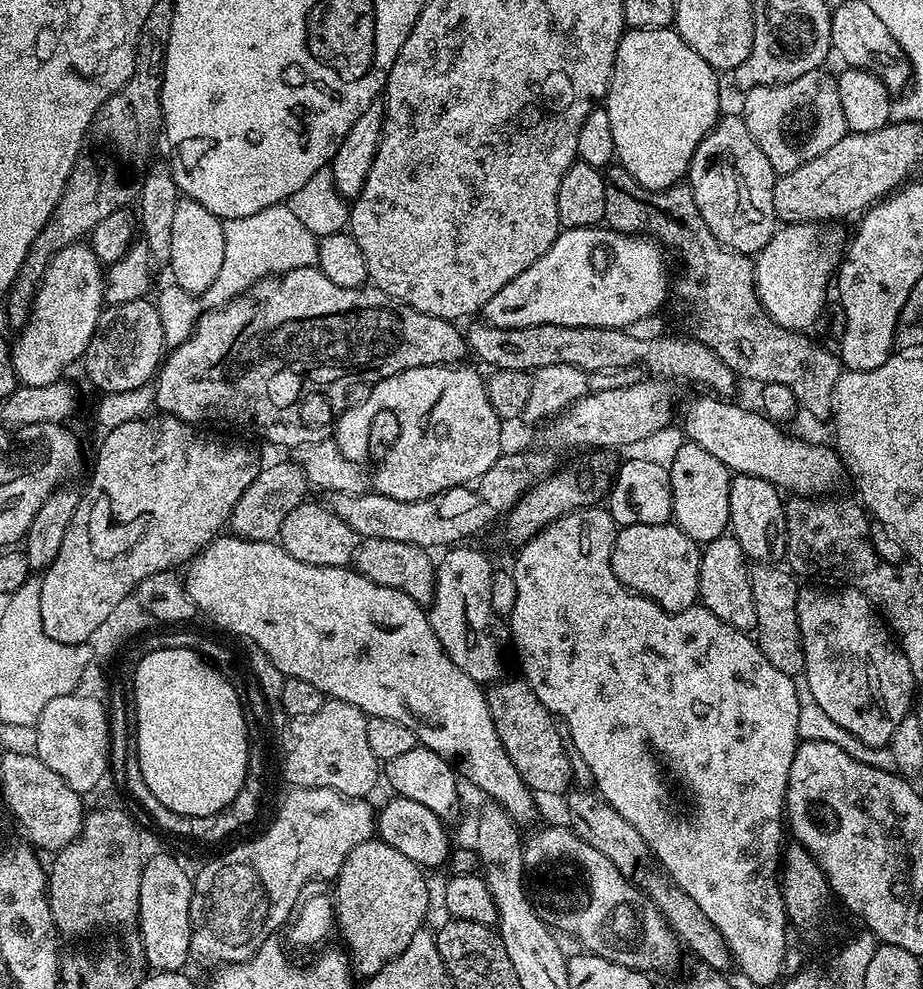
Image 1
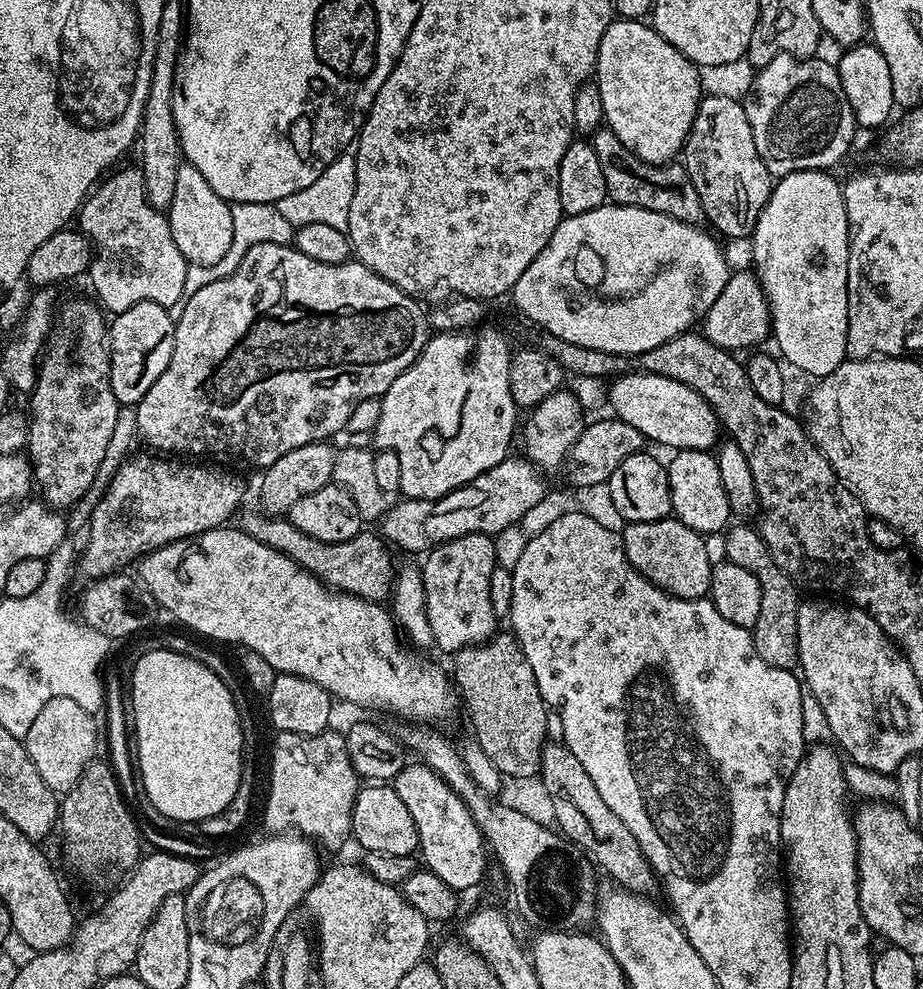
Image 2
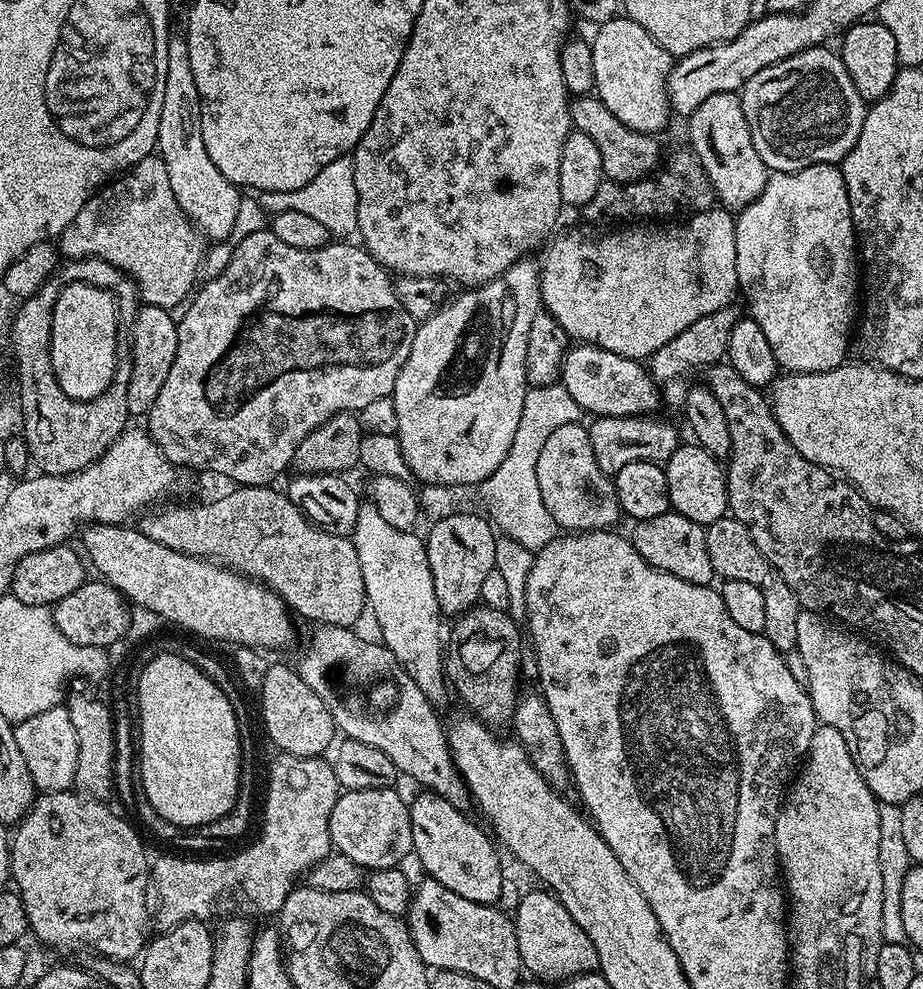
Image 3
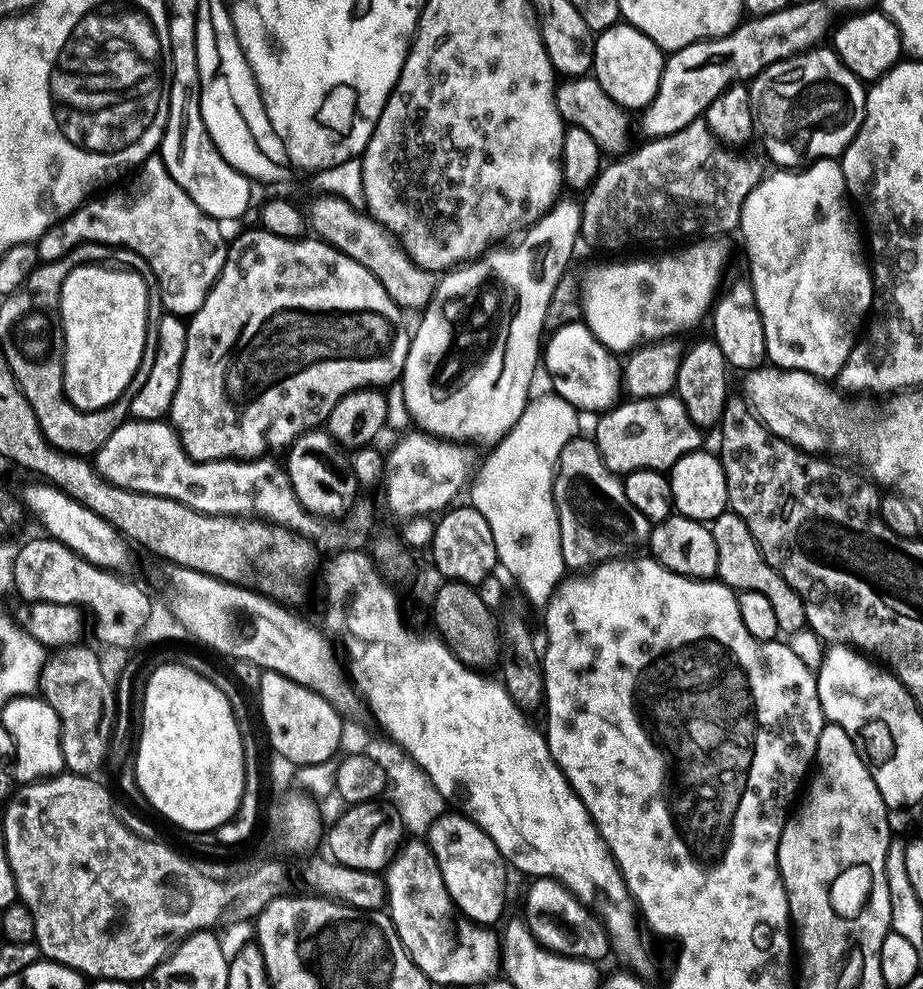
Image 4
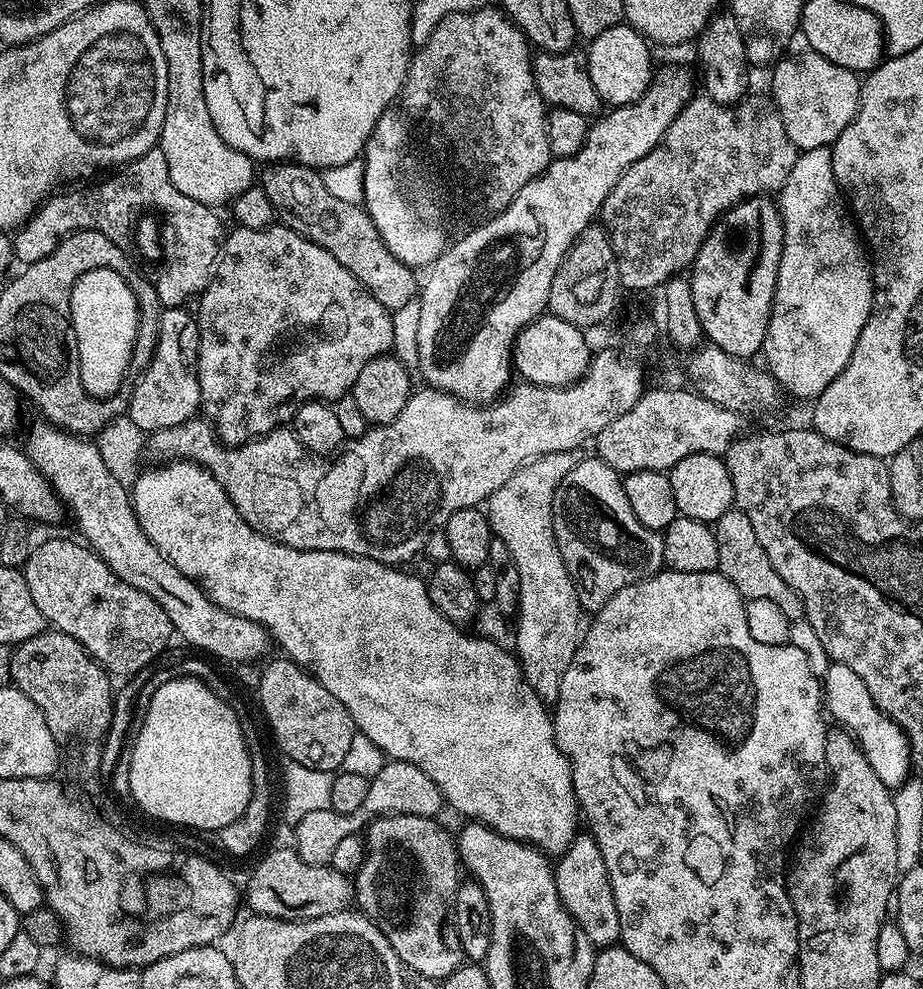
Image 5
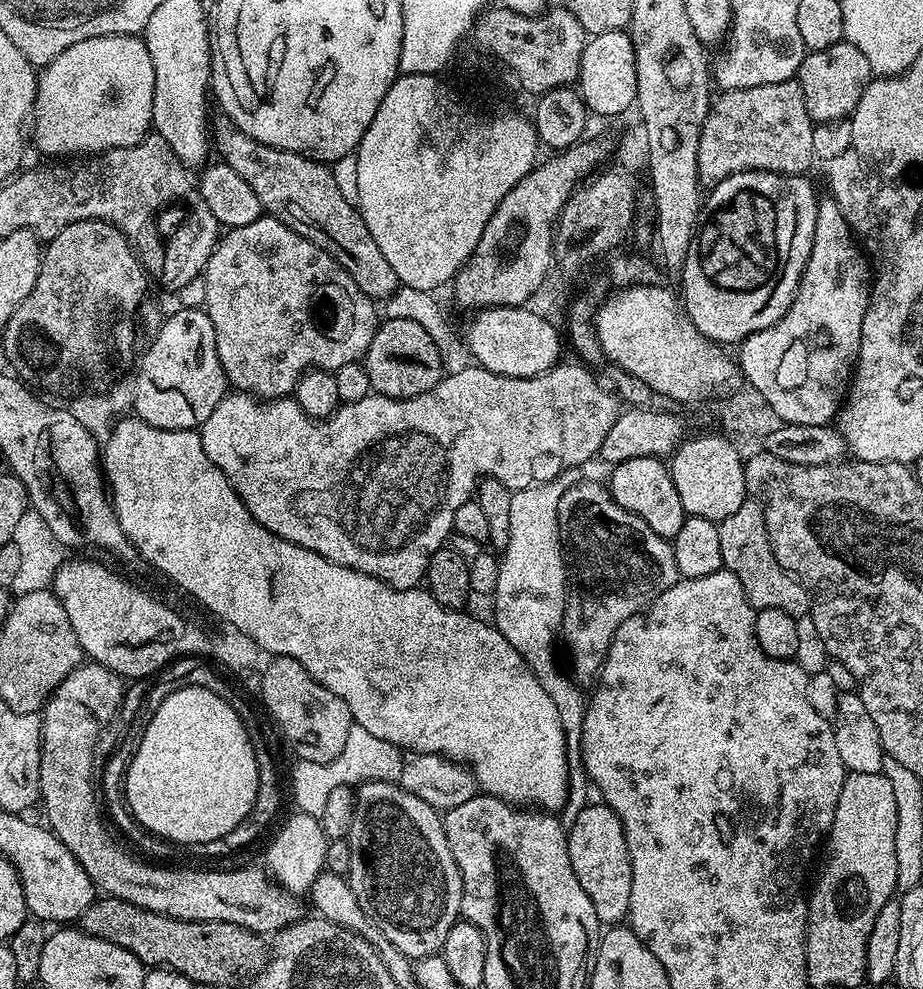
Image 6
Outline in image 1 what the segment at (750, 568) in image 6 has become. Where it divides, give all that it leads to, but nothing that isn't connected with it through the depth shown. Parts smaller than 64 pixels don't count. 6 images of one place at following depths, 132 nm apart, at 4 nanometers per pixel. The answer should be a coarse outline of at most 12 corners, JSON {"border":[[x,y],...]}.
{"border":[[787,567],[750,572],[755,639],[782,674],[799,677],[804,647],[798,580]]}

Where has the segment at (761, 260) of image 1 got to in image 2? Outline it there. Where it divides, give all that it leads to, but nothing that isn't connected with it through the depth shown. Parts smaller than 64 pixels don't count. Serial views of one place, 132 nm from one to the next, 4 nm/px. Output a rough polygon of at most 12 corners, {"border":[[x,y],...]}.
{"border":[[733,271],[702,334],[733,354],[769,339],[755,271]]}

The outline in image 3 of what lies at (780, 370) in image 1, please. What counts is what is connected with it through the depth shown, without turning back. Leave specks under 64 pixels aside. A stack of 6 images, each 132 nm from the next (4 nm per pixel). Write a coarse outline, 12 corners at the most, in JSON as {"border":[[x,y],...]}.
{"border":[[595,95],[571,101],[572,127],[598,146],[609,180],[661,167],[651,132],[630,130]]}

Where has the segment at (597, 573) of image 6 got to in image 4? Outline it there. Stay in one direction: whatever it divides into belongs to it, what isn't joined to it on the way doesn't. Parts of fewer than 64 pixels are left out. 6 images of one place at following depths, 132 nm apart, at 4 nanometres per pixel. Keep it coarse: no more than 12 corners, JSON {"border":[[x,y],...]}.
{"border":[[595,439],[560,452],[562,558],[588,570],[647,545],[650,522]]}

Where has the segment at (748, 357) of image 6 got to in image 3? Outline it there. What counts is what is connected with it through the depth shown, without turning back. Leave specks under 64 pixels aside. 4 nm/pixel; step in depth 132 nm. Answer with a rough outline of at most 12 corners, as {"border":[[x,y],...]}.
{"border":[[843,171],[772,172],[736,283],[777,365],[845,363],[858,241]]}

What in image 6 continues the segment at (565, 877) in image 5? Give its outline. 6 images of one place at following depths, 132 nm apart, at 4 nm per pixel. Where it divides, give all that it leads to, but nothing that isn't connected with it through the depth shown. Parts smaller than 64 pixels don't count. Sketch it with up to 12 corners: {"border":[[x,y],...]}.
{"border":[[590,802],[567,829],[570,866],[601,925],[630,910],[618,814]]}

